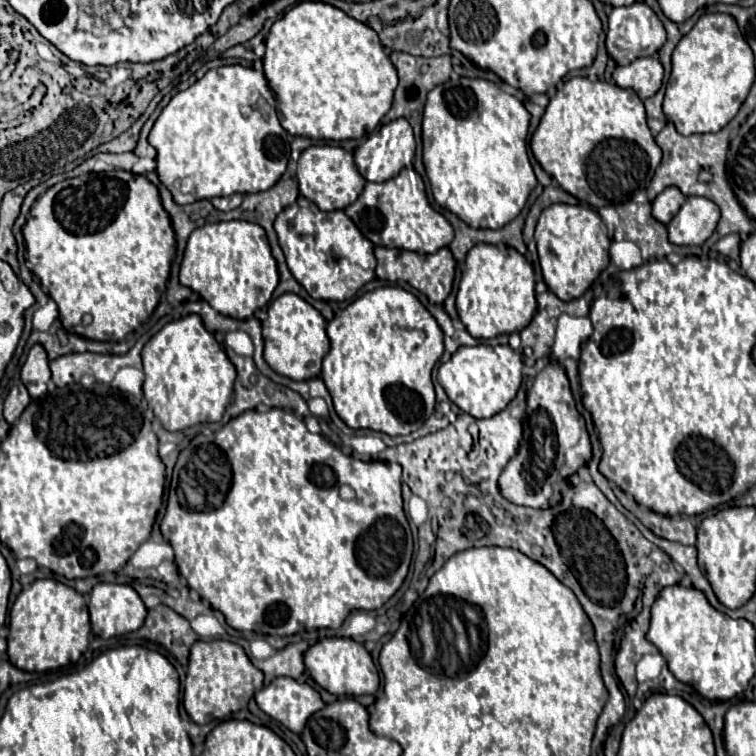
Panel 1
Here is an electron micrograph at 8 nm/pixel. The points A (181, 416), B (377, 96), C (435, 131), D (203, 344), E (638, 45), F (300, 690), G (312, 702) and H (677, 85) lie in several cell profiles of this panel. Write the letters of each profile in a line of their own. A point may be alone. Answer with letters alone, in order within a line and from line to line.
A D
B
C
E
F G
H

